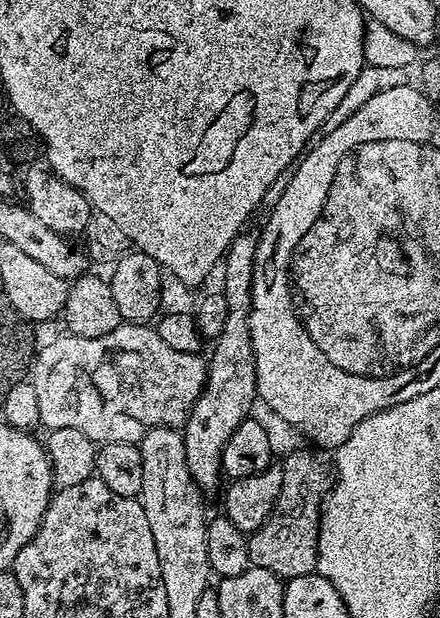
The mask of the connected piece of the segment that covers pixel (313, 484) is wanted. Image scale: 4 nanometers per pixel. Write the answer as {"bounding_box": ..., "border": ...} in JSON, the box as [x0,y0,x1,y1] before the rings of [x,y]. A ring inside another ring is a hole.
{"bounding_box":[248,448,335,580],"border":[[[308,448],[293,450],[286,462],[280,463],[283,472],[283,488],[271,516],[253,534],[248,535],[250,563],[259,568],[267,568],[276,578],[288,580],[295,576],[307,576],[317,568],[317,541],[321,527],[321,512],[335,481],[335,458],[328,449]]]}

